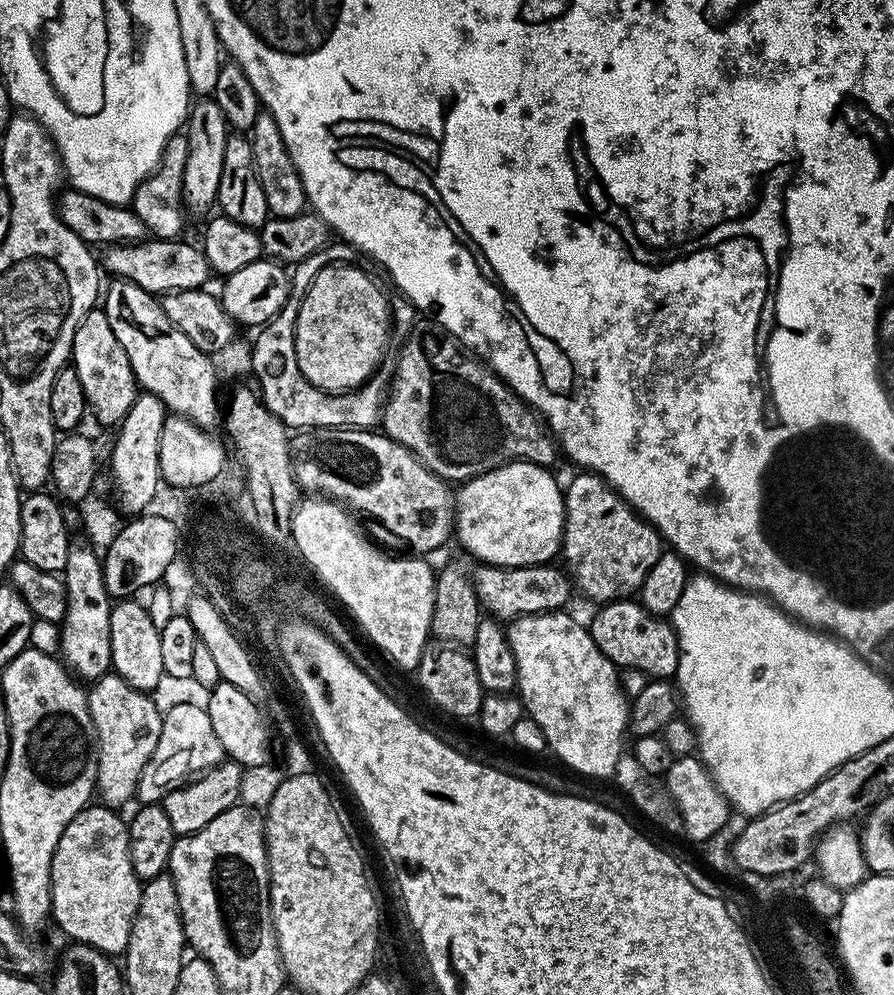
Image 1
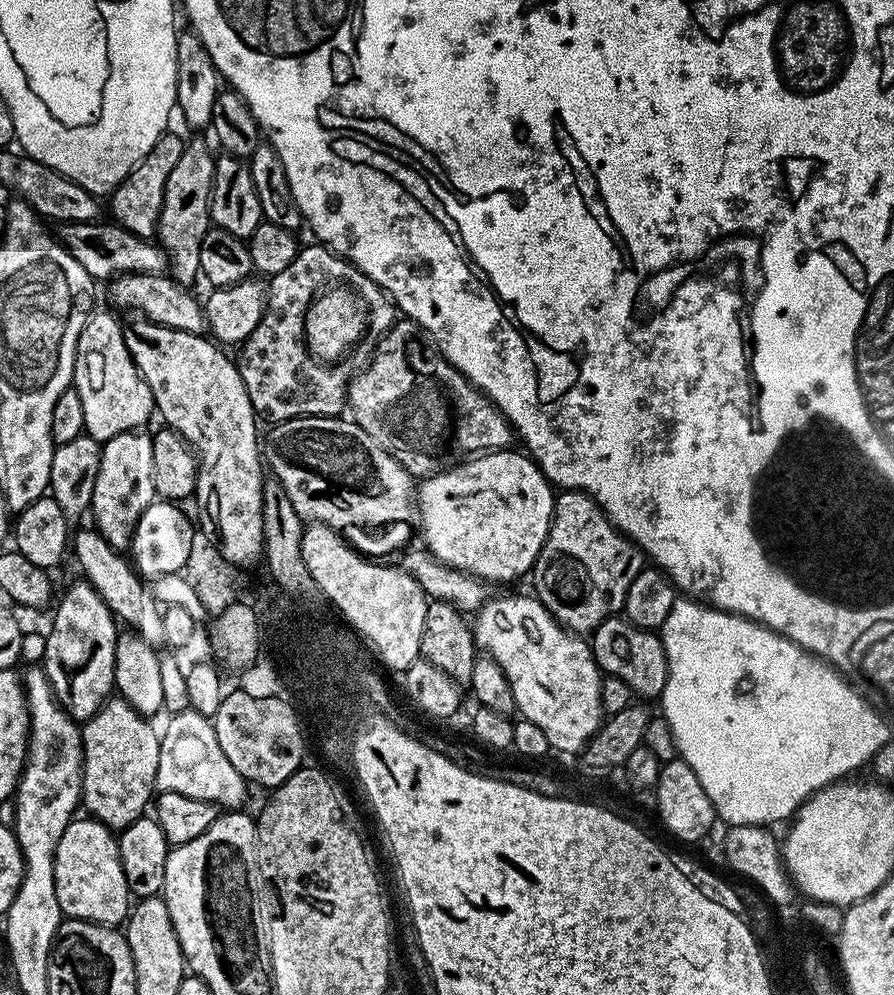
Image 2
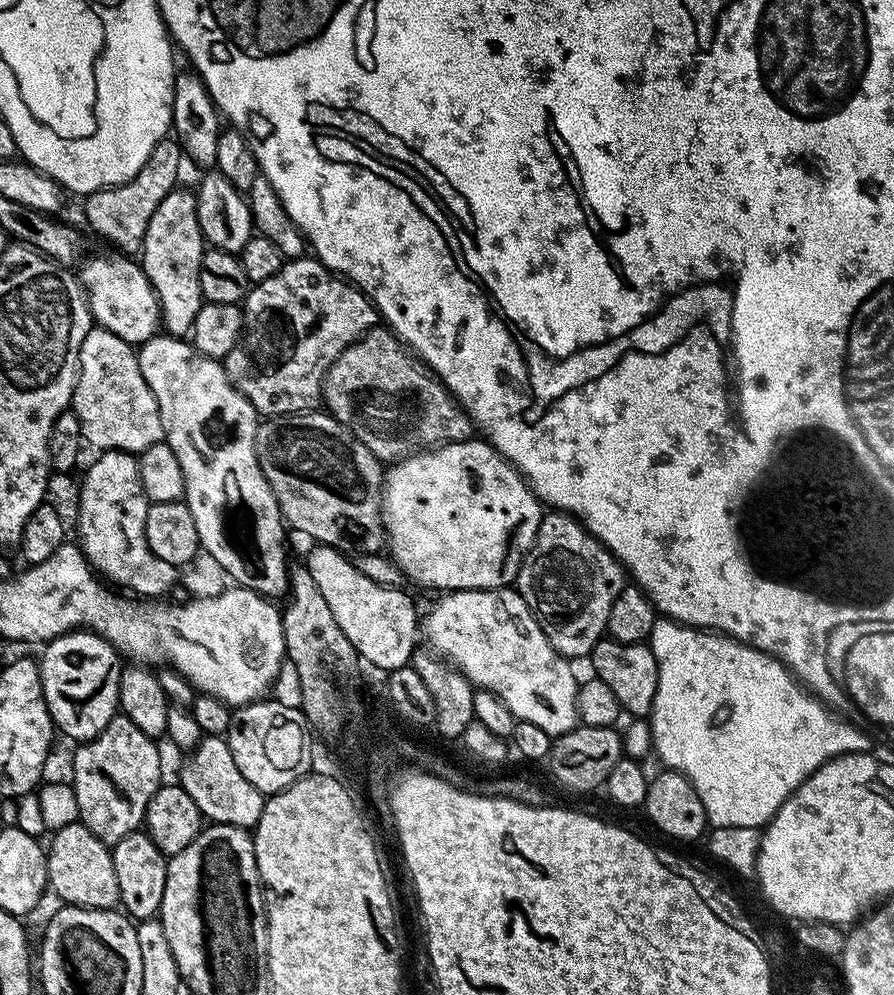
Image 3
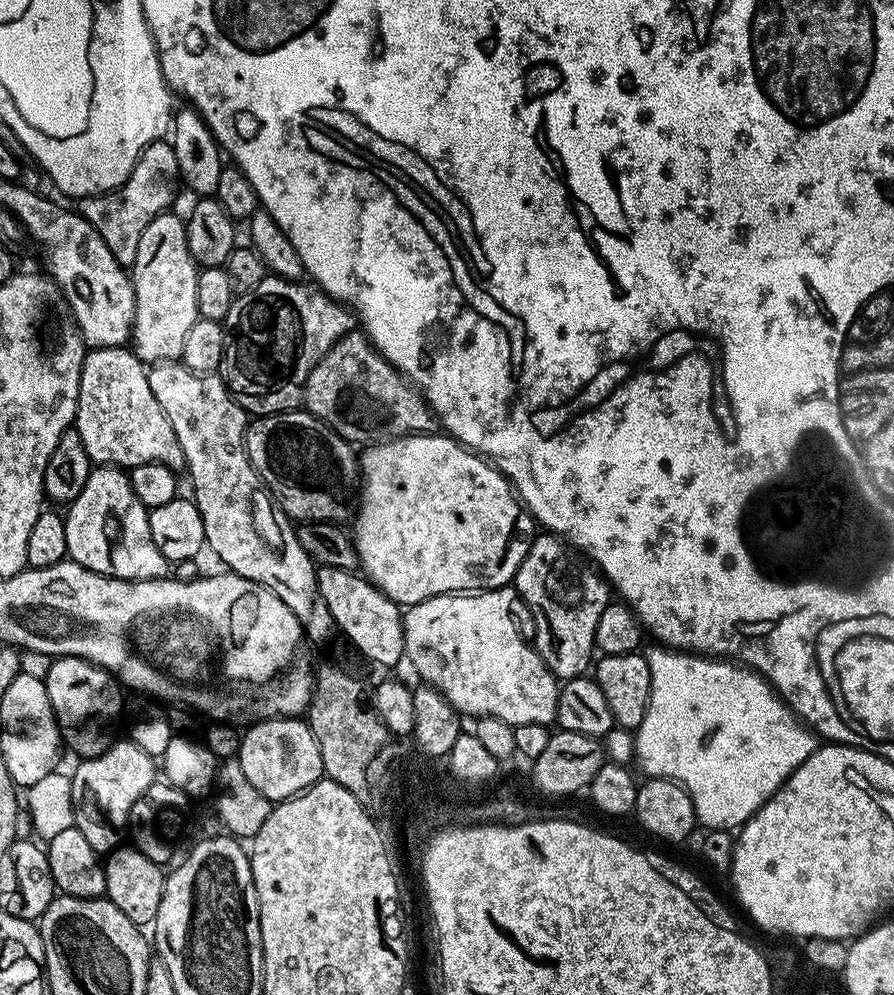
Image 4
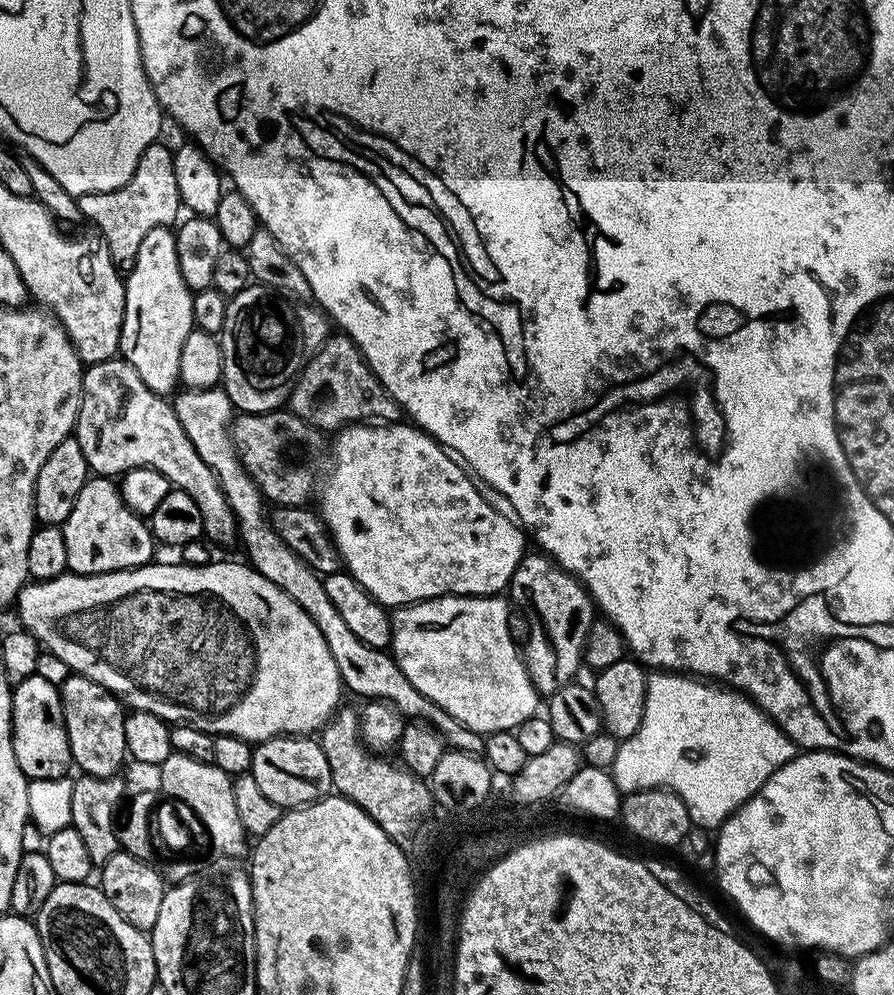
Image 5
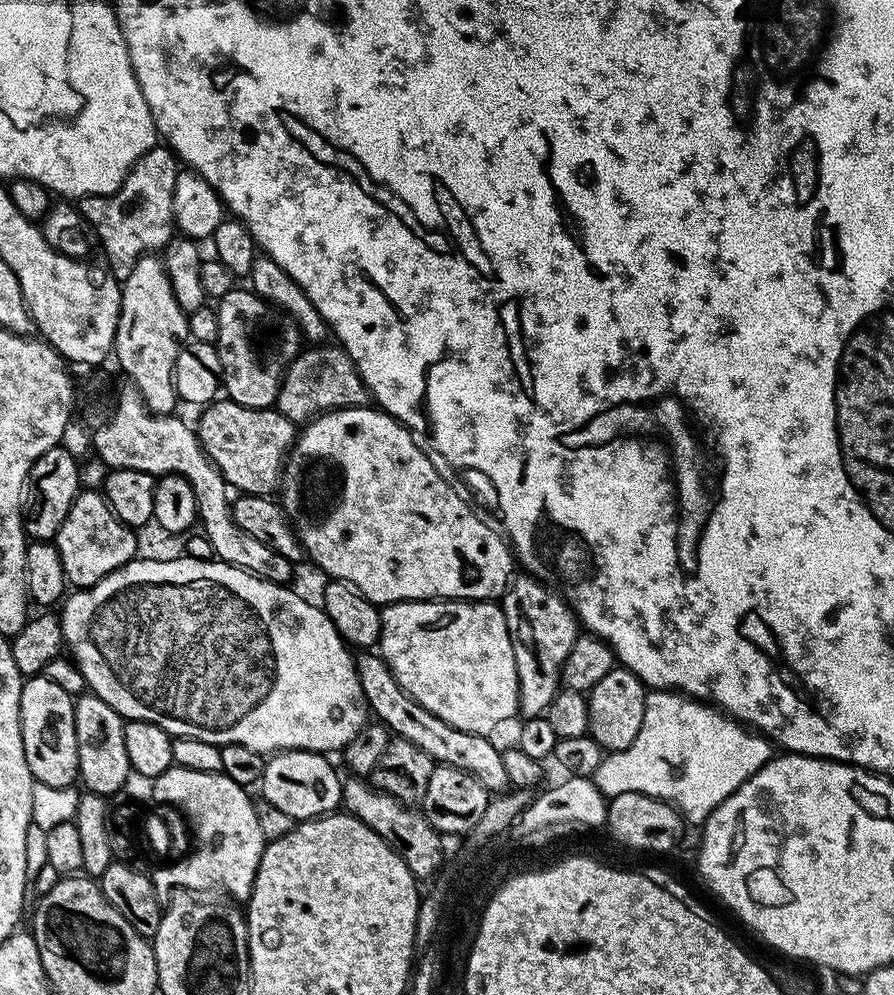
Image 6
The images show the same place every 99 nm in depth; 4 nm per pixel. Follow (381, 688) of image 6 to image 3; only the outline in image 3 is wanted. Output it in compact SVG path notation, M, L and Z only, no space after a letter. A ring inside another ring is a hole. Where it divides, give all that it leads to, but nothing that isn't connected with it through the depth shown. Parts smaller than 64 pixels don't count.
M167 334L152 336L145 344L139 345L138 366L142 370L142 378L146 378L146 386L150 386L150 390L154 394L154 402L158 402L158 414L162 418L162 430L164 431L163 443L168 444L170 450L174 450L174 458L178 458L178 466L182 468L184 503L190 510L190 514L193 515L201 549L213 556L229 574L231 581L234 581L239 587L253 588L255 592L267 594L272 598L277 598L276 596L280 595L283 597L290 588L290 563L288 564L288 552L284 549L286 525L280 515L280 507L276 501L276 496L272 492L270 482L266 482L266 474L262 474L262 466L258 462L258 454L256 453L258 413L256 407L232 385L227 367L221 361L212 360L209 356L202 355L196 349L196 345L187 339Z

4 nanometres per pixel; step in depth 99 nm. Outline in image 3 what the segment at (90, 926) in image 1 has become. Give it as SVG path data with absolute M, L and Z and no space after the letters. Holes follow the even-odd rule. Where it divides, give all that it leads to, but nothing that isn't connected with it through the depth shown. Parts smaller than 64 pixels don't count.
M79 822L55 829L52 845L46 848L48 857L48 887L51 895L56 895L60 902L73 908L110 908L115 909L120 902L118 878L114 875L114 862L109 845L103 844L85 824Z

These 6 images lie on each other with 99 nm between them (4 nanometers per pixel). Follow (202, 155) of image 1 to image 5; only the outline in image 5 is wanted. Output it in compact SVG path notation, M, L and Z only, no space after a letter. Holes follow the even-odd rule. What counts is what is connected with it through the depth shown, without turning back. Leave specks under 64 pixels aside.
M171 227L150 230L150 234L142 238L138 258L134 258L134 266L124 280L119 355L134 366L138 378L142 378L154 394L162 397L175 393L180 384L182 342L194 331L193 295L182 282L182 270L178 270L175 231Z

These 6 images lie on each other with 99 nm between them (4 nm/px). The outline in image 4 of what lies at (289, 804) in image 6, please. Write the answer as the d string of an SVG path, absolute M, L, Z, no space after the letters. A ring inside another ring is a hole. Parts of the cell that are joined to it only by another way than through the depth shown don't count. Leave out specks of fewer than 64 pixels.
M290 716L260 718L240 737L238 759L242 774L250 778L254 790L262 793L267 800L279 802L304 792L317 784L324 776L322 754L318 754L318 742L303 719Z

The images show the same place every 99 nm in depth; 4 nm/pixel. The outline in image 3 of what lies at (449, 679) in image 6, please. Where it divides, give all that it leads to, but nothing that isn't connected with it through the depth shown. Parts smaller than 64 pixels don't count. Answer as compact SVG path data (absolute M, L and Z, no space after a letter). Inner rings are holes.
M515 587L449 592L441 597L422 616L427 647L444 657L477 689L502 698L517 720L534 722L553 738L577 727L578 679L572 673L573 665L550 646L536 615Z

